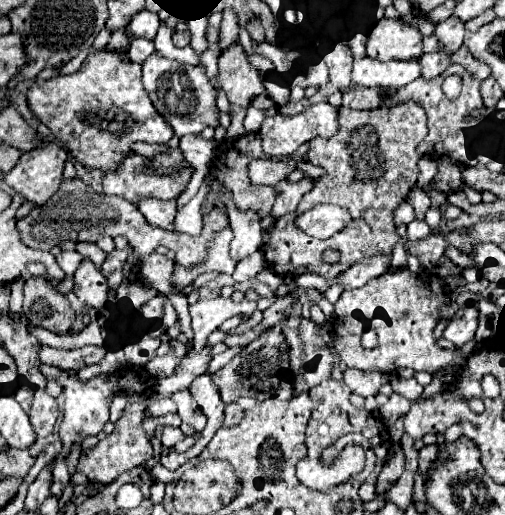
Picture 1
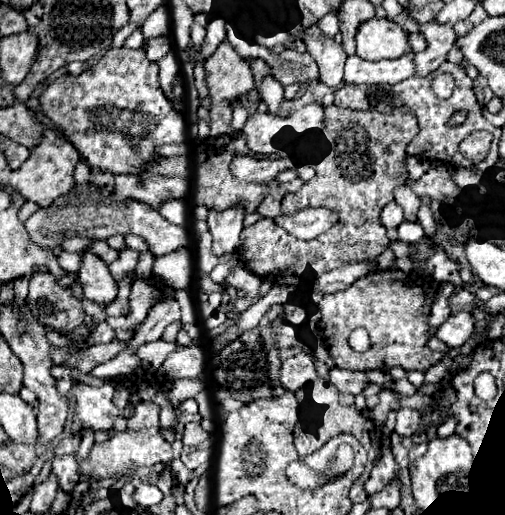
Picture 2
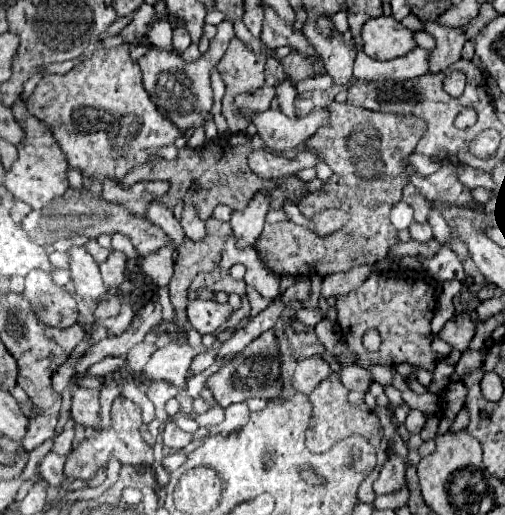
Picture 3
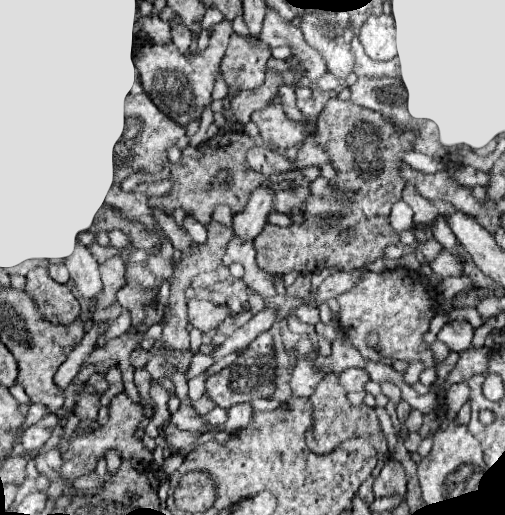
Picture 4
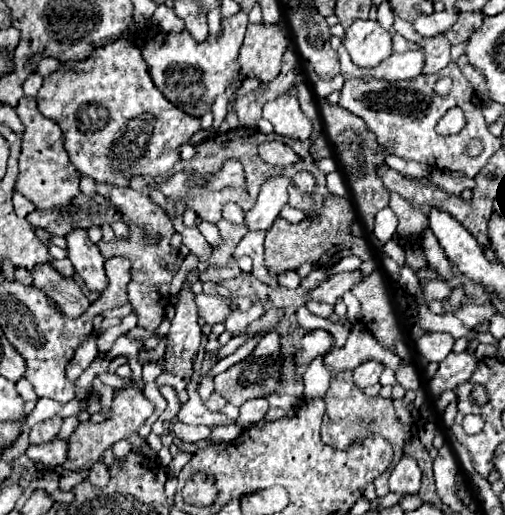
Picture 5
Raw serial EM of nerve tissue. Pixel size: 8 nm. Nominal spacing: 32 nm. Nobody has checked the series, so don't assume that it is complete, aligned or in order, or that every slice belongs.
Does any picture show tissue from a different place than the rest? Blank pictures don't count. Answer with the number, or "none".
none

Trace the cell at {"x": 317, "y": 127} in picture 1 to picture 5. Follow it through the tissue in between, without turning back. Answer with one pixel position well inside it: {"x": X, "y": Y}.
{"x": 284, "y": 111}

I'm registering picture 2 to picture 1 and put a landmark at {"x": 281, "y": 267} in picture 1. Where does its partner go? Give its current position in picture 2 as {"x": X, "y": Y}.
{"x": 261, "y": 268}

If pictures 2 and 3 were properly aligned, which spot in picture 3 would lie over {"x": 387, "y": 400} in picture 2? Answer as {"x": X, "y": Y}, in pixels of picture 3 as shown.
{"x": 396, "y": 400}

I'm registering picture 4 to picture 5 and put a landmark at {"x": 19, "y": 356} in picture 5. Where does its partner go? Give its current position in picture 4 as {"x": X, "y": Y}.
{"x": 13, "y": 359}

